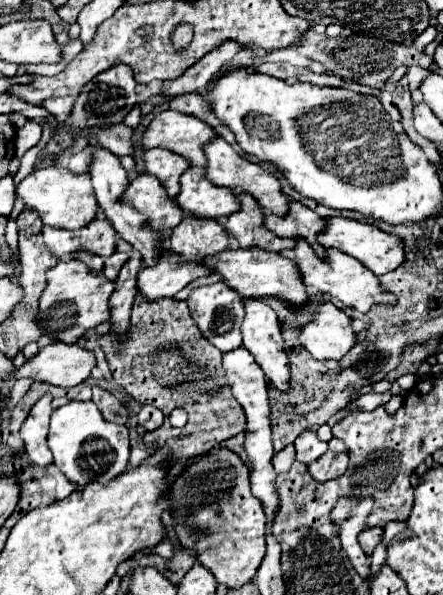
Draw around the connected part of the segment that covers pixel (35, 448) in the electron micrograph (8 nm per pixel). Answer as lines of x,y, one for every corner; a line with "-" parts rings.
46,393
30,411
20,429
20,439
26,443
26,453
38,467
52,465
52,451
48,449
48,421
52,413
52,395

